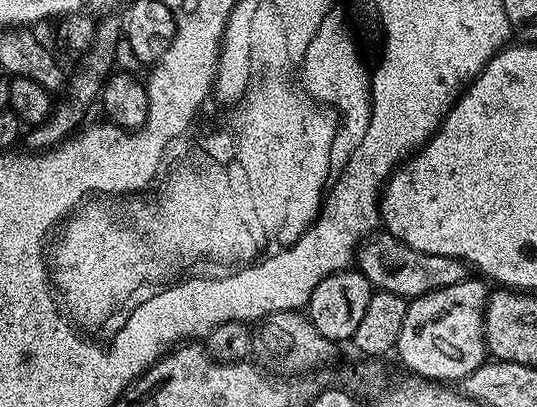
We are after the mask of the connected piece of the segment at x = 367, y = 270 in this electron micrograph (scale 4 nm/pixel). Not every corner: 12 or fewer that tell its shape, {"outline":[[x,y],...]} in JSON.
{"outline":[[385,229],[357,247],[372,288],[408,301],[457,285],[454,254],[418,251]]}

